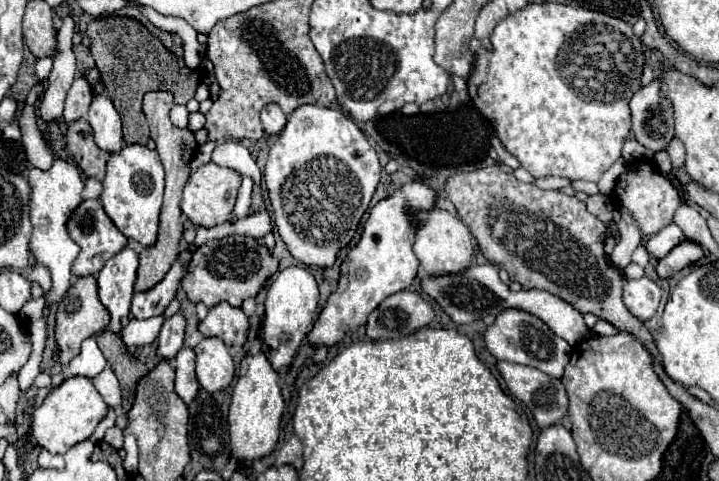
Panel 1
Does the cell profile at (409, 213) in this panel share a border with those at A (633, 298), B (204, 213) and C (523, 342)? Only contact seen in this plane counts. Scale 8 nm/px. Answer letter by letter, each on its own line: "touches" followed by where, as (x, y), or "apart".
A: apart
B: apart
C: apart

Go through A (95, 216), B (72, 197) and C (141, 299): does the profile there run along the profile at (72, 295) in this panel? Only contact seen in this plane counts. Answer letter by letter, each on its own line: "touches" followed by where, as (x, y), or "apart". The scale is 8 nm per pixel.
A: touches (87, 275)
B: touches (63, 295)
C: apart

